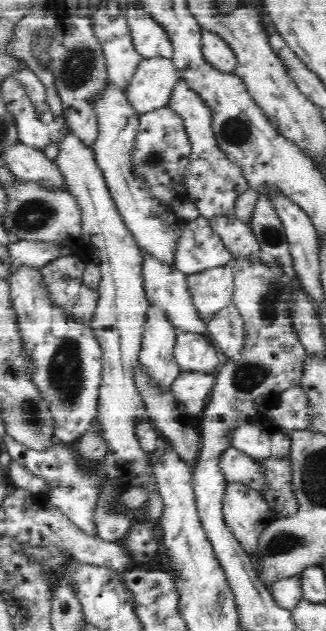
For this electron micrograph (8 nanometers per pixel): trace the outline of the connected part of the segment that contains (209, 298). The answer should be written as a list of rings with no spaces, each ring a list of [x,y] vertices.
[[[231,263],[187,276],[195,307],[203,320],[209,322],[217,312],[232,305],[234,280]]]

